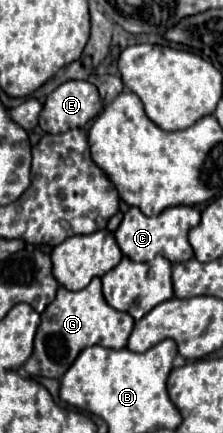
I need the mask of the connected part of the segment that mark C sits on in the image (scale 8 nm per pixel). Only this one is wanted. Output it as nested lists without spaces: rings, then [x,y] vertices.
[[[176,205],[164,209],[158,217],[146,217],[136,207],[130,207],[124,213],[120,227],[116,229],[114,237],[118,247],[126,257],[132,261],[152,261],[156,255],[166,257],[170,263],[182,263],[194,257],[194,251],[188,243],[188,229],[200,221],[200,211],[188,205]]]

